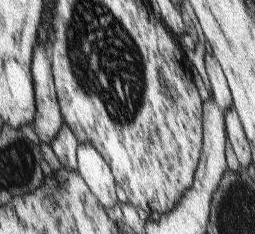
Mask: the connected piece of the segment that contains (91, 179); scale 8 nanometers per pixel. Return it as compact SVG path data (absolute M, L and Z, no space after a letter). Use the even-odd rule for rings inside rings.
M79 143L77 151L78 173L94 197L104 206L113 208L121 202L116 195L117 185L104 158L90 143Z

